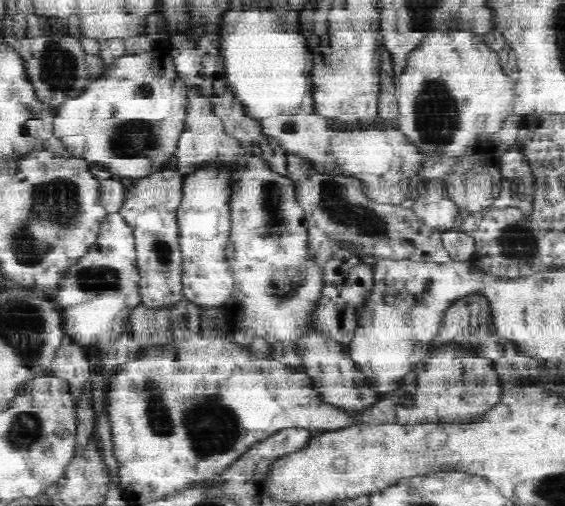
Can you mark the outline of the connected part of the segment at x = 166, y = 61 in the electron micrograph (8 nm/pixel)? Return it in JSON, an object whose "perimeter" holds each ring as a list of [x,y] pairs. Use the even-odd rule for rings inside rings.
{"perimeter":[[[164,49],[122,56],[101,80],[93,81],[79,96],[68,98],[57,108],[55,136],[65,142],[66,156],[105,162],[114,177],[147,178],[163,170],[176,155],[179,137],[186,128],[189,93],[187,83],[177,76],[173,57]],[[119,156],[141,160],[115,160]]]}

